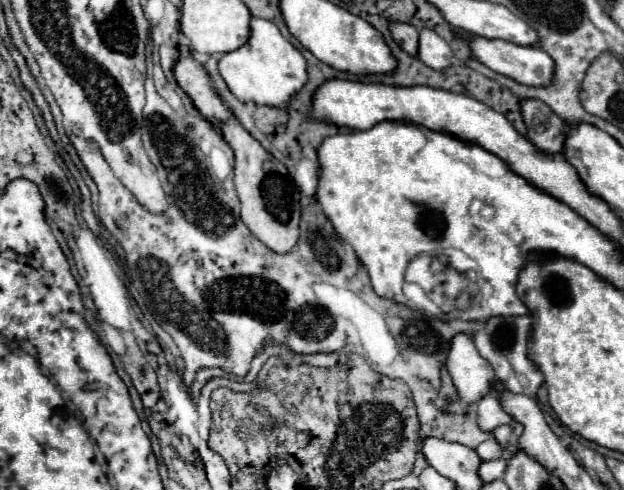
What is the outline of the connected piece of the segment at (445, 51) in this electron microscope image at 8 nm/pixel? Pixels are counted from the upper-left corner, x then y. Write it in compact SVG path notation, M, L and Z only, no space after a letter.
M422 29L420 31L420 51L418 51L418 59L424 61L428 67L440 71L450 67L450 59L452 59L452 49L450 45L436 35L430 29Z

